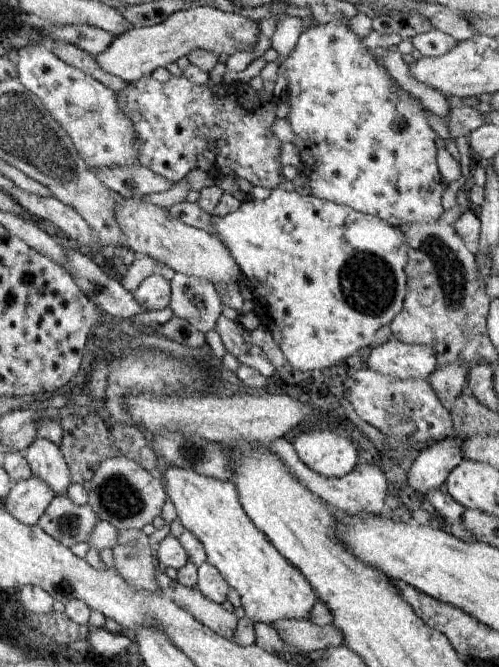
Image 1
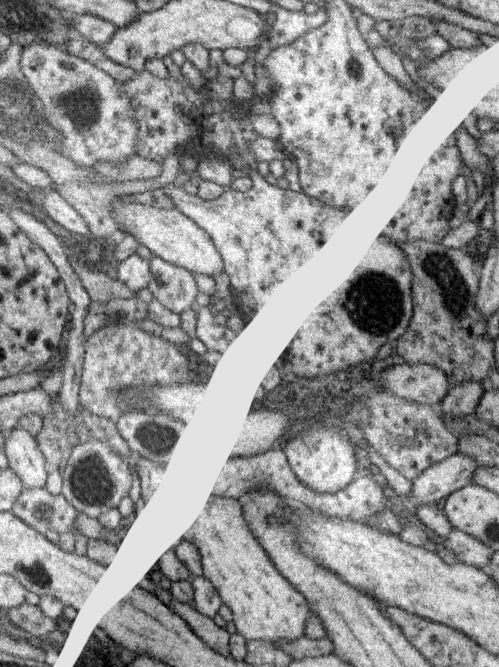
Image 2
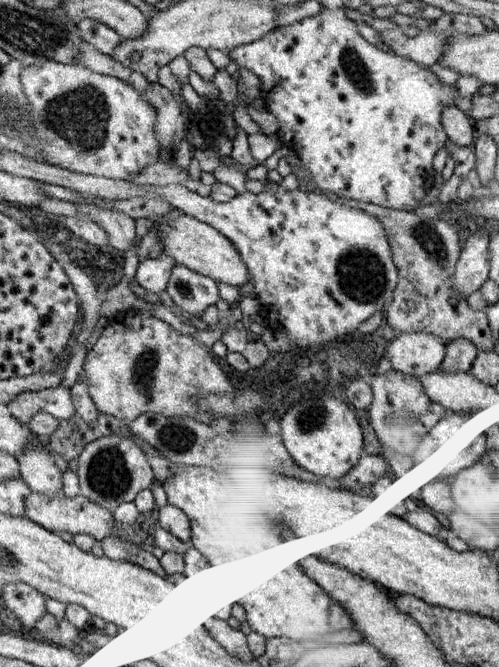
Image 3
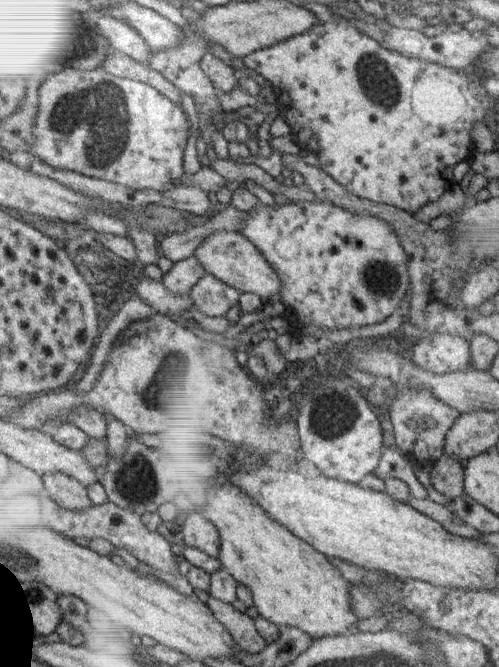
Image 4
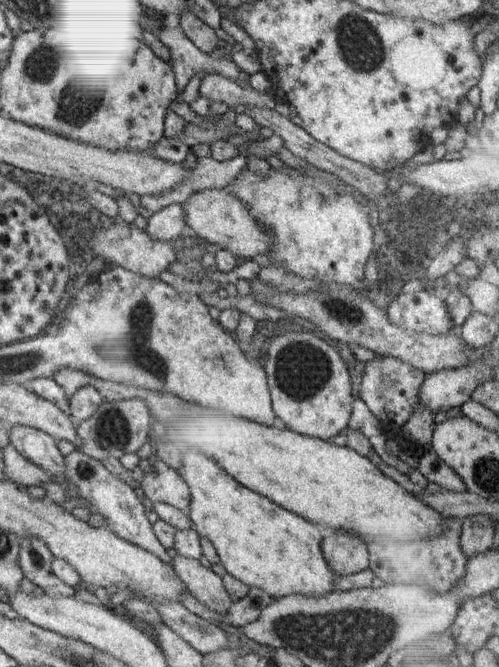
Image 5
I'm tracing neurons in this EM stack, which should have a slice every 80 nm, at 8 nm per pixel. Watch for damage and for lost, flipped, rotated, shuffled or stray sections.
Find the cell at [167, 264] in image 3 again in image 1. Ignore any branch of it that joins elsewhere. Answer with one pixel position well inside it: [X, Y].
[155, 293]

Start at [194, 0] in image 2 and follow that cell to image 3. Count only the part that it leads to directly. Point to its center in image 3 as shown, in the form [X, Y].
[210, 21]

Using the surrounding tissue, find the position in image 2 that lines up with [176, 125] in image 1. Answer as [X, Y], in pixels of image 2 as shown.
[164, 113]

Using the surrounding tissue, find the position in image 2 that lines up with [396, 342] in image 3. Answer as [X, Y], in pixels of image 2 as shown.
[405, 369]

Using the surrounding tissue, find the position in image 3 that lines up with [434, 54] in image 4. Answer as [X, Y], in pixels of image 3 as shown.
[414, 47]

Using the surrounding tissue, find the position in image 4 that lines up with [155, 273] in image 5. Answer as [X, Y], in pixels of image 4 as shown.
[182, 319]

